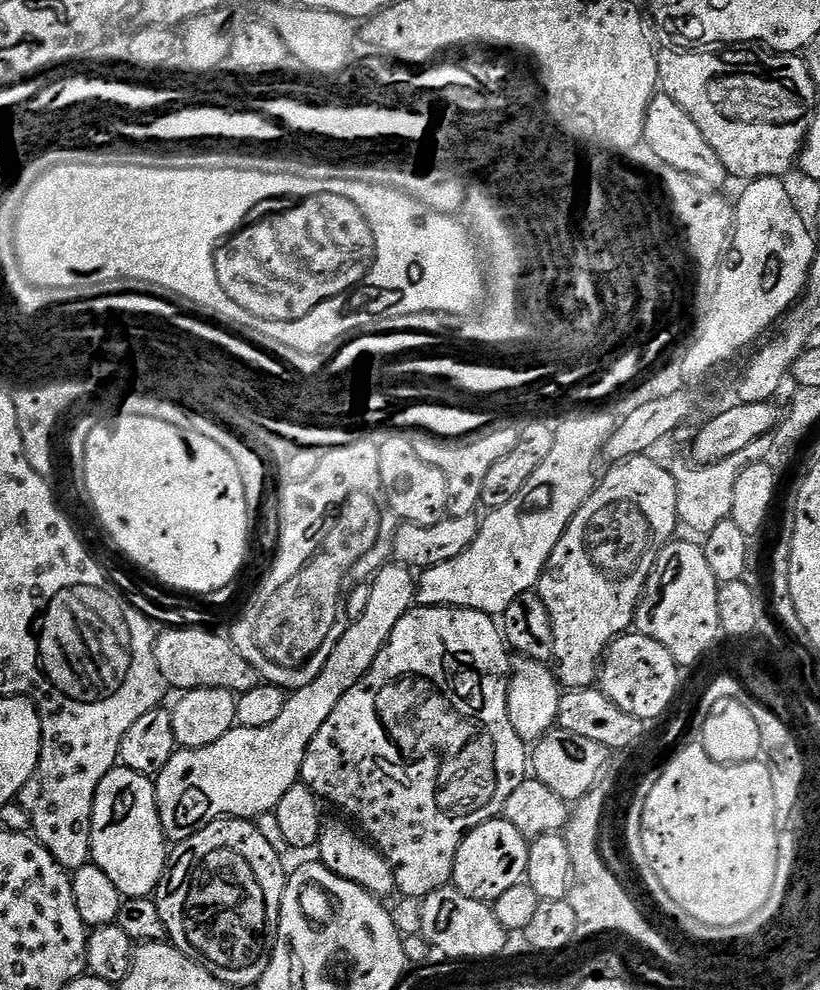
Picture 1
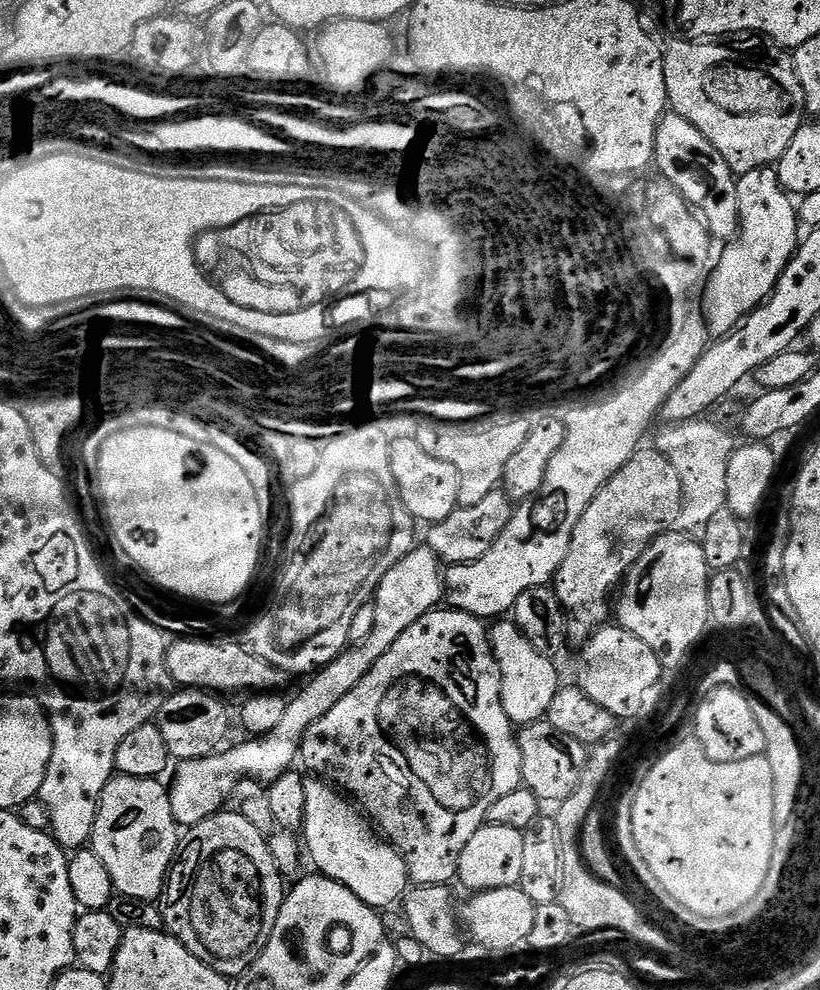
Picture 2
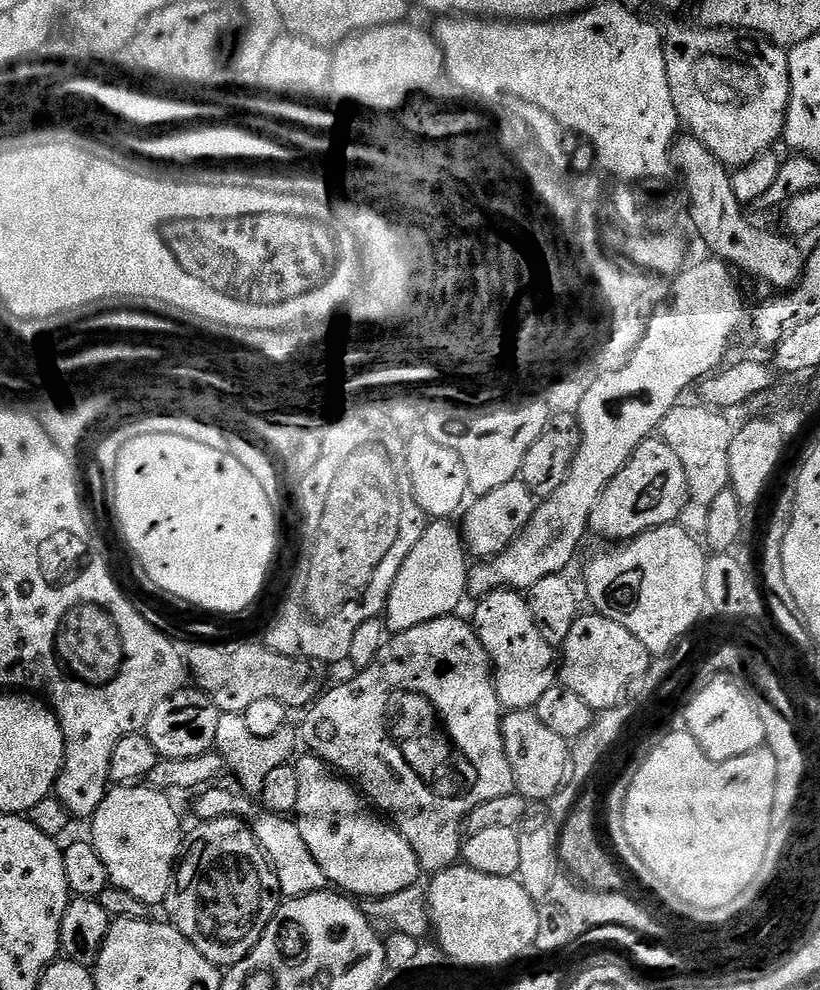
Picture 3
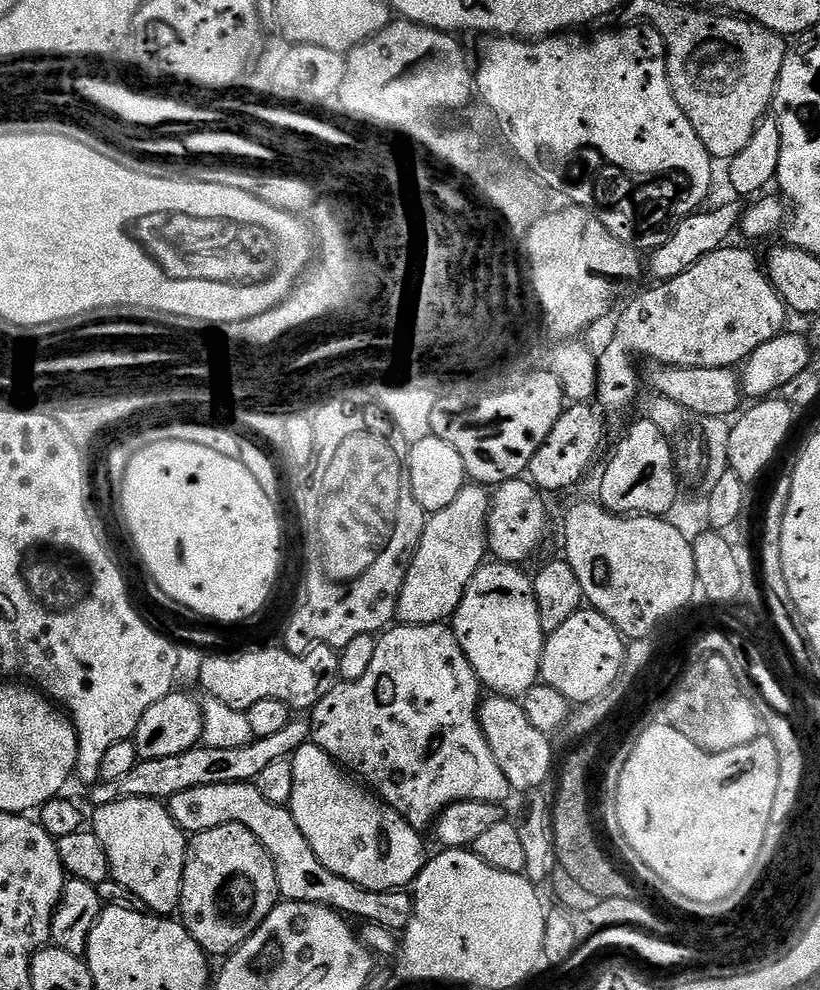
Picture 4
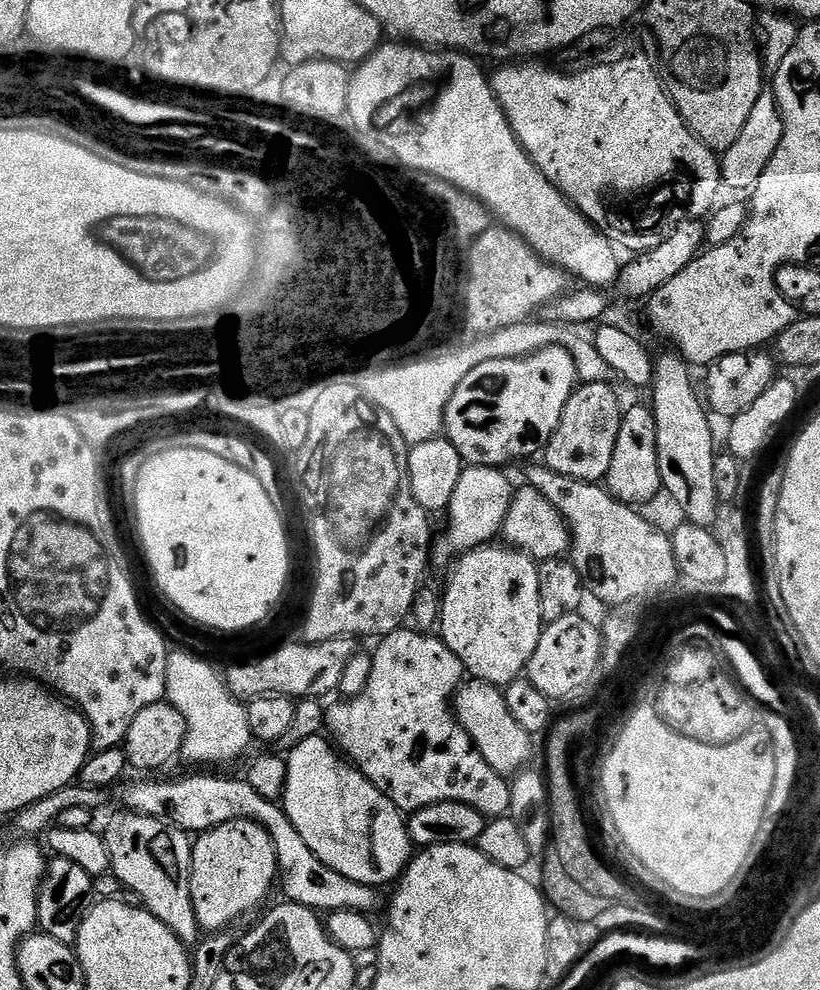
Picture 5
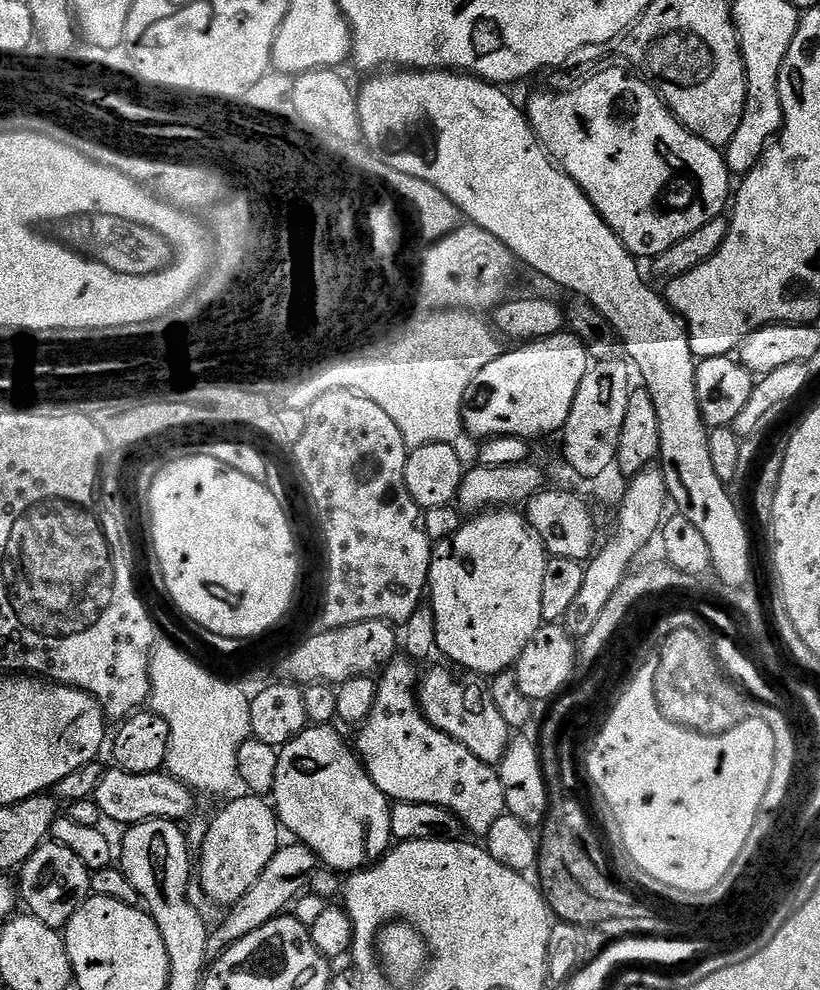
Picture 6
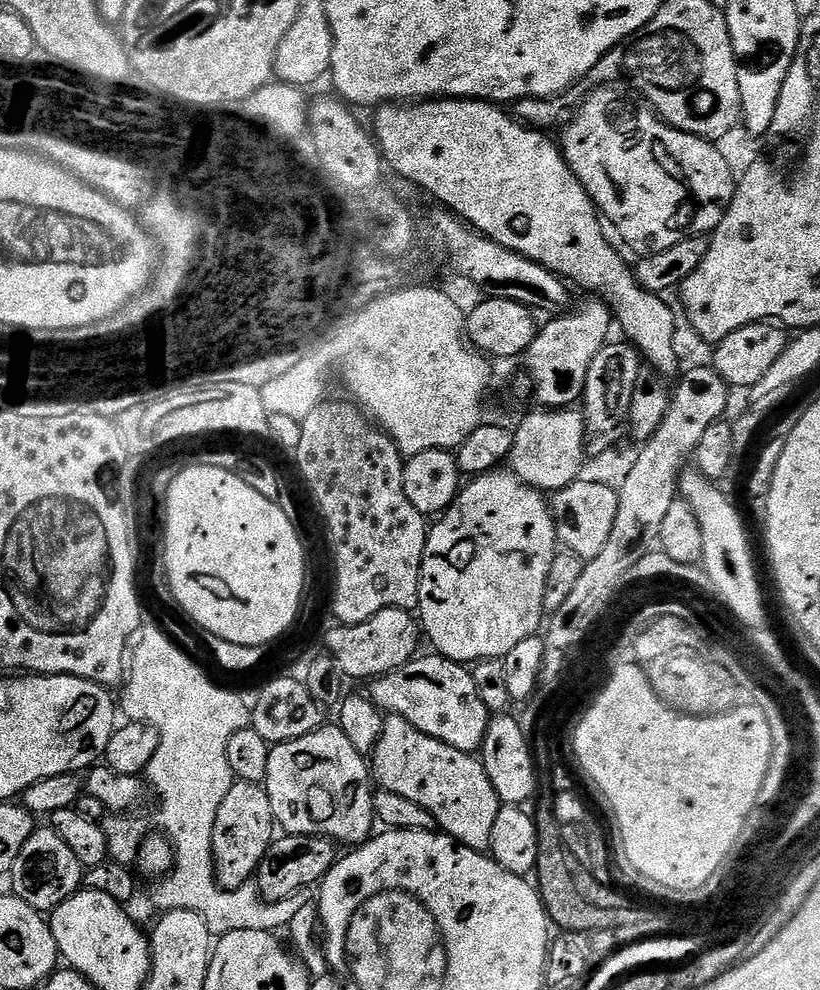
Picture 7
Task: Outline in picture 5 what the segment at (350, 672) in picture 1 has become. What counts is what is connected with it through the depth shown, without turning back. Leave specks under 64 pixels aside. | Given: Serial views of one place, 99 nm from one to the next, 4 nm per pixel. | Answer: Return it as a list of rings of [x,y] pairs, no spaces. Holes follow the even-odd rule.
[[[465,467],[458,478],[458,487],[454,490],[454,498],[450,498],[450,506],[446,510],[448,525],[444,528],[444,537],[434,544],[434,560],[447,565],[466,552],[491,545],[492,540],[501,535],[506,522],[506,514],[510,514],[510,502],[514,495],[514,484],[508,481],[507,471],[499,468]]]

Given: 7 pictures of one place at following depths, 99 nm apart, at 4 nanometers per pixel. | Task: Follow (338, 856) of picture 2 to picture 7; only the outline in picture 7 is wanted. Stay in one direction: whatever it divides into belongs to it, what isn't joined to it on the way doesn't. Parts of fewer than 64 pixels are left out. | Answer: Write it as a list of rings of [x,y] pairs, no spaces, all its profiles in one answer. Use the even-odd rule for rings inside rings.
[[[322,726],[294,742],[278,744],[272,748],[270,766],[266,766],[263,786],[268,791],[270,806],[276,815],[276,823],[289,836],[324,836],[343,846],[359,846],[373,835],[372,824],[377,823],[374,810],[374,777],[369,761],[342,734],[338,726]]]

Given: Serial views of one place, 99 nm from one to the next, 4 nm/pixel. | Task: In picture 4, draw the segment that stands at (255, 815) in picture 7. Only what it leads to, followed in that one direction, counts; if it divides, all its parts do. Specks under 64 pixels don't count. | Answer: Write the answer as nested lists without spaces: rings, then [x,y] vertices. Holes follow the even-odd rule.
[[[218,826],[214,830],[197,832],[188,840],[178,916],[184,929],[209,957],[231,956],[254,930],[258,930],[277,903],[274,862],[262,842],[258,842],[246,826]]]

